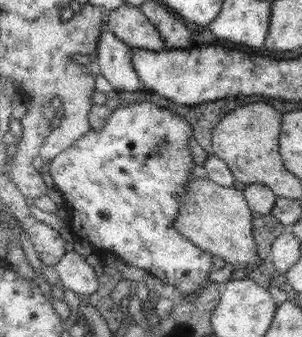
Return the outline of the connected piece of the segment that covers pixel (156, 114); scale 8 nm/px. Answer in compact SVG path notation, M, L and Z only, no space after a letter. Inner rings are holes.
M141 101L141 103L127 104L117 107L112 111L112 115L109 115L108 123L101 129L90 129L88 133L85 133L80 139L77 139L76 143L73 143L66 151L59 153L55 159L49 162L50 174L54 179L54 187L62 193L64 201L66 202L65 208L69 213L69 227L73 231L76 237L82 237L88 241L94 248L107 249L111 253L115 253L124 261L133 266L143 268L151 276L158 277L163 283L175 285L182 291L181 298L187 298L191 300L203 286L207 286L209 283L209 274L212 271L212 259L213 255L199 247L197 247L192 241L189 241L175 226L173 222L178 217L180 211L180 204L182 203L181 197L185 195L185 185L189 183L191 175L193 173L193 157L191 156L191 149L189 149L189 140L192 138L191 126L185 119L182 119L181 115L165 109L165 107L159 107L155 103L149 103L149 101Z

